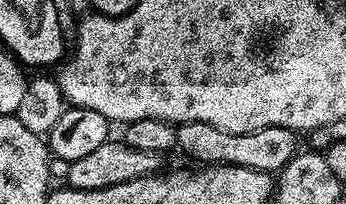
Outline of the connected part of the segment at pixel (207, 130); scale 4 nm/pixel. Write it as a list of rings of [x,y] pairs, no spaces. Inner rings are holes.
[[[188,121],[177,124],[177,129],[177,150],[183,151],[188,158],[195,159],[198,162],[195,164],[198,165],[243,167],[277,173],[300,150],[299,136],[283,127],[256,129],[252,133],[224,133],[224,129],[216,129],[216,125],[204,125],[204,121]]]

